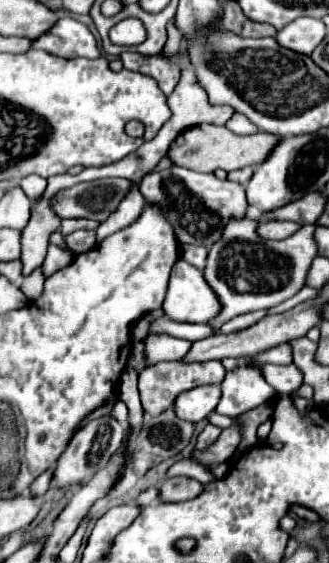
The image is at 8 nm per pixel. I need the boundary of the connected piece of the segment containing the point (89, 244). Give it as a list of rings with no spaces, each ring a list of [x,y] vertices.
[[[77,230],[77,232],[71,232],[69,236],[65,236],[65,242],[67,242],[67,246],[75,254],[87,252],[87,250],[91,250],[95,246],[95,230]]]

